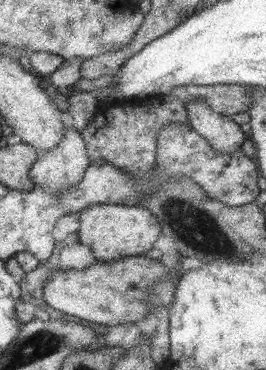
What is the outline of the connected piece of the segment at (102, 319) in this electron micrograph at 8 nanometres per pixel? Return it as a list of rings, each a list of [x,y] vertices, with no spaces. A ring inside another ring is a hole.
[[[145,256],[121,257],[108,262],[90,264],[78,270],[58,270],[51,275],[43,287],[43,300],[48,306],[66,315],[74,315],[82,321],[105,326],[120,323],[140,323],[149,313],[145,300],[147,289],[167,274],[167,266],[159,260]]]

